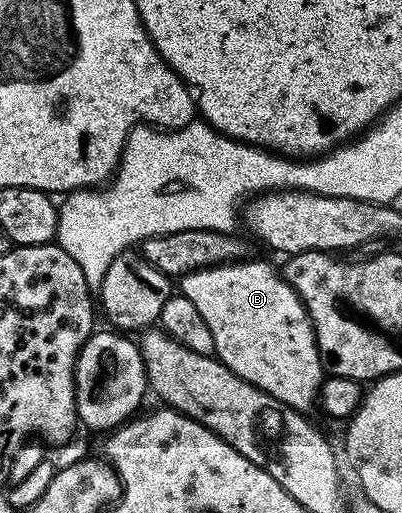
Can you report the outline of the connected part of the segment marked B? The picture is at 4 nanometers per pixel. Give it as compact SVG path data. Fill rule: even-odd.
M253 257L243 263L223 263L217 267L203 267L179 276L179 294L190 299L198 309L214 339L215 358L225 363L242 381L262 389L270 397L292 407L301 413L315 408L320 394L320 384L326 378L324 362L320 359L320 350L316 344L316 334L304 302L298 297L279 270L276 271L259 257Z

